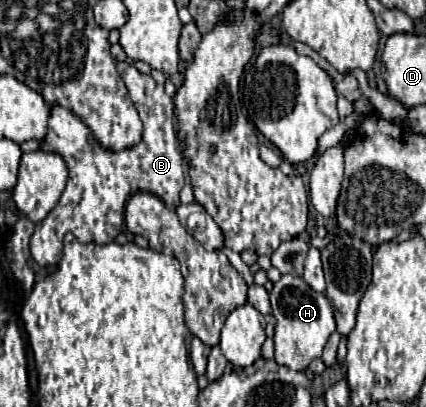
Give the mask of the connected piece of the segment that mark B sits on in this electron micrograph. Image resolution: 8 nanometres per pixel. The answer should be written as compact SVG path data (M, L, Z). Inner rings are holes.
M118 62L118 72L128 88L128 96L134 104L134 108L138 110L138 116L144 124L144 132L142 132L142 140L130 148L124 150L110 150L104 148L102 144L98 144L94 140L94 134L90 132L90 128L86 128L86 124L82 124L82 120L78 120L78 116L74 116L74 112L70 112L68 108L62 106L54 106L50 112L50 120L48 120L48 134L44 138L42 150L48 152L58 152L68 168L68 182L66 188L60 196L58 206L44 218L42 224L36 226L32 238L30 238L30 248L32 248L32 258L40 264L40 266L54 266L58 264L58 260L62 258L62 238L66 232L72 232L80 242L94 242L94 244L108 244L114 242L114 238L120 234L122 224L124 224L124 206L126 200L134 194L134 192L150 192L154 196L158 196L162 202L166 202L168 208L176 208L180 206L180 190L184 188L184 164L182 164L182 154L178 150L178 140L176 140L176 130L174 130L174 108L172 108L172 98L164 92L162 86L158 86L154 82L152 76L138 72L132 64L128 62Z

